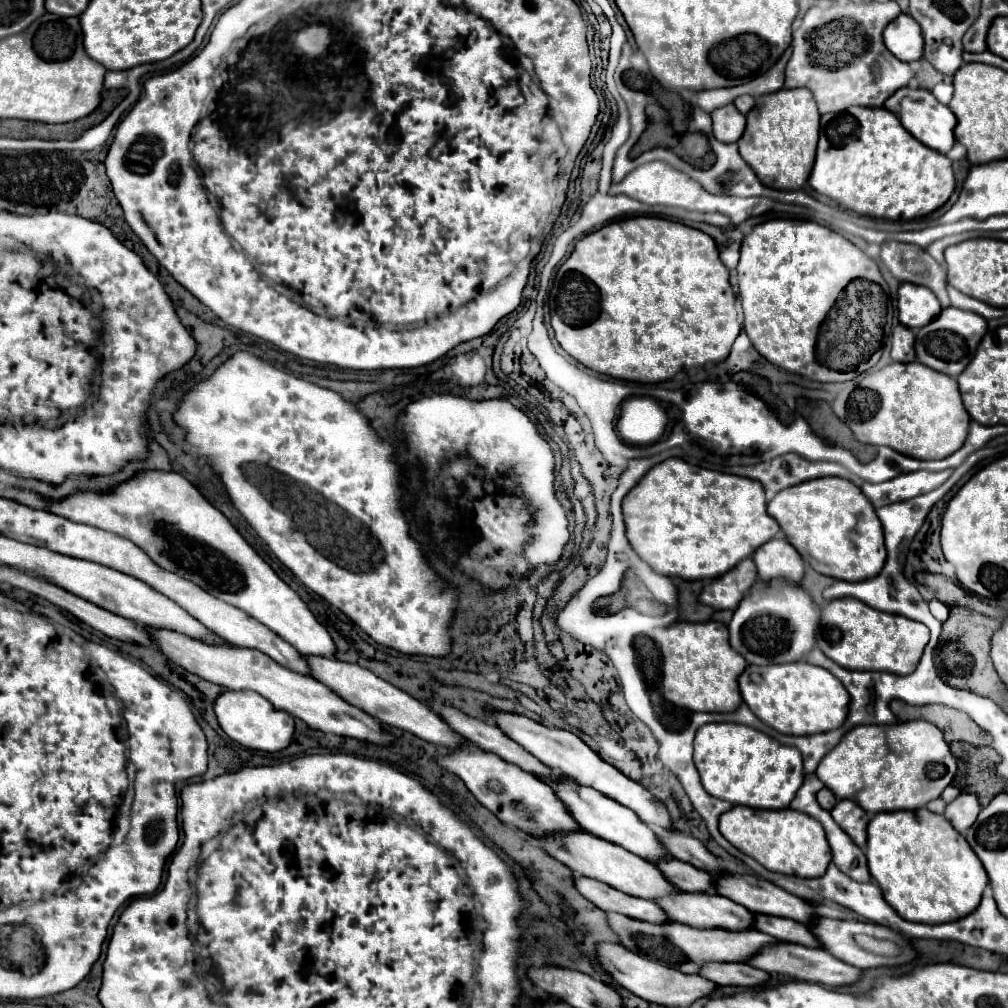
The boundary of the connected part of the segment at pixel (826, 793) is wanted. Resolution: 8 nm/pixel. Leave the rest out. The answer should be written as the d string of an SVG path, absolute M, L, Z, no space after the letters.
M822 788L820 792L818 792L818 804L824 808L824 810L832 810L834 806L836 806L836 796L828 790L828 788Z

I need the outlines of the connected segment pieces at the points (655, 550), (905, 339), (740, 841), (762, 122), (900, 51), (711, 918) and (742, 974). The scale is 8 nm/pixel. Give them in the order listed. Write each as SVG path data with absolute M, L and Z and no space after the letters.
M668 458L624 496L622 514L630 546L654 572L706 580L722 576L778 534L780 526L768 516L766 507L760 482Z
M900 324L894 328L894 334L892 334L892 360L894 362L912 362L914 358L916 358L914 332Z
M734 806L732 810L724 812L724 816L720 816L720 832L724 838L730 840L732 846L740 848L740 852L754 858L772 872L800 878L818 878L826 872L830 864L830 848L820 822L792 808L752 810L744 806Z
M782 88L778 92L764 94L756 98L756 106L746 118L746 130L738 140L740 156L768 188L800 190L808 182L814 166L820 130L820 114L812 92L808 88Z
M900 14L892 20L884 30L884 44L886 48L902 62L914 62L922 58L922 32L920 24L912 20L908 14Z
M680 892L676 896L660 898L656 900L658 906L662 906L668 916L676 922L688 924L692 928L724 928L730 932L740 932L744 928L754 928L754 912L748 912L748 908L732 902L730 898L724 898L720 894L692 894L692 892Z
M706 964L700 976L720 986L740 986L740 988L760 988L770 980L770 974L750 964Z

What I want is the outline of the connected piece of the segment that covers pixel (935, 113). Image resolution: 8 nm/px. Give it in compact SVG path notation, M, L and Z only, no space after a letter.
M900 88L898 92L894 92L886 104L886 110L890 110L892 114L898 116L898 120L904 124L904 128L908 132L912 132L912 136L916 136L922 144L926 144L932 150L938 150L942 154L946 154L952 146L954 146L954 126L956 126L956 116L952 114L952 110L944 104L940 104L930 90L924 88Z

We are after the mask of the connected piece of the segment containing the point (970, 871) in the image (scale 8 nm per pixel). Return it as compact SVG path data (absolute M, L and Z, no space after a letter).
M926 808L912 812L878 812L868 824L868 844L866 858L872 878L884 892L884 900L910 922L926 922L926 924L942 924L952 922L970 914L982 898L982 892L988 884L988 876L978 856L968 848L968 842L960 832L948 824L942 814L934 814Z

